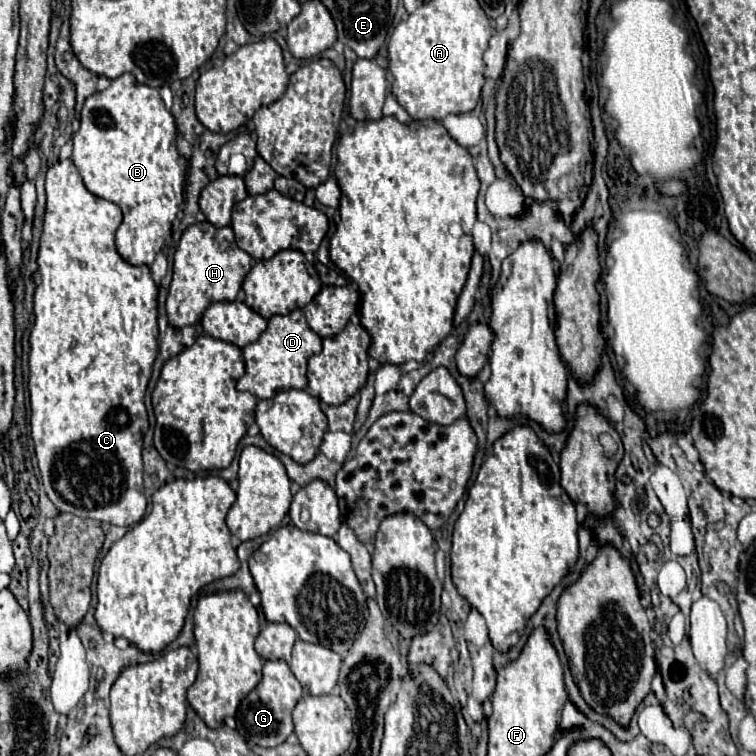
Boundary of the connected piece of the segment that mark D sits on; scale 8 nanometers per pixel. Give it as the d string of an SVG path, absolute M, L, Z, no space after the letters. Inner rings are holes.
M301 310L289 314L277 314L269 318L267 330L259 336L257 342L251 342L243 348L245 356L245 374L237 380L237 390L251 392L257 398L271 398L273 392L287 388L307 388L307 360L313 354L319 354L321 338L309 328Z

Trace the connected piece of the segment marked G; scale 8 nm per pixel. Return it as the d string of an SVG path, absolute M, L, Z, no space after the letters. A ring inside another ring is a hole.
M265 660L263 664L263 678L247 698L239 704L239 710L235 714L237 720L237 732L251 744L263 746L263 748L275 748L287 740L287 736L293 732L293 720L291 712L299 698L303 696L303 688L289 670L285 660Z

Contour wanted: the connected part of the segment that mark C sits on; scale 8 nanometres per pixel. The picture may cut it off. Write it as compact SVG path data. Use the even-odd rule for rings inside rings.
M63 160L53 164L47 170L45 178L45 190L47 190L47 212L45 212L45 226L39 240L39 274L41 284L35 290L33 298L33 314L35 322L31 326L29 336L29 394L31 394L31 438L35 444L35 456L43 478L43 488L49 500L55 504L59 512L71 512L81 518L93 518L101 522L111 522L115 526L133 526L137 524L147 508L145 500L145 488L143 488L143 460L141 460L141 446L143 446L143 432L145 432L145 390L147 382L151 378L153 362L159 354L157 344L157 284L151 278L151 270L147 266L133 266L127 264L117 248L115 248L115 230L121 224L121 210L109 200L103 200L95 194L91 194L83 180L79 178L79 172L71 160Z

